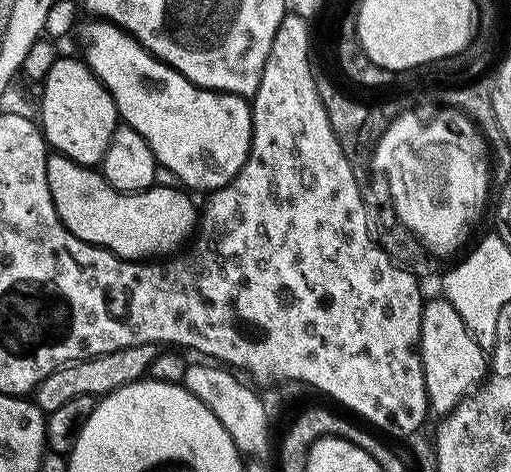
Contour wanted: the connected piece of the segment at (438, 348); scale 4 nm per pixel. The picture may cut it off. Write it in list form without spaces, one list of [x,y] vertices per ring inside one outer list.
[[[444,298],[424,301],[421,310],[421,368],[425,372],[425,385],[429,411],[442,418],[455,410],[465,396],[473,392],[487,376],[487,352],[476,336],[469,333],[459,310]]]

